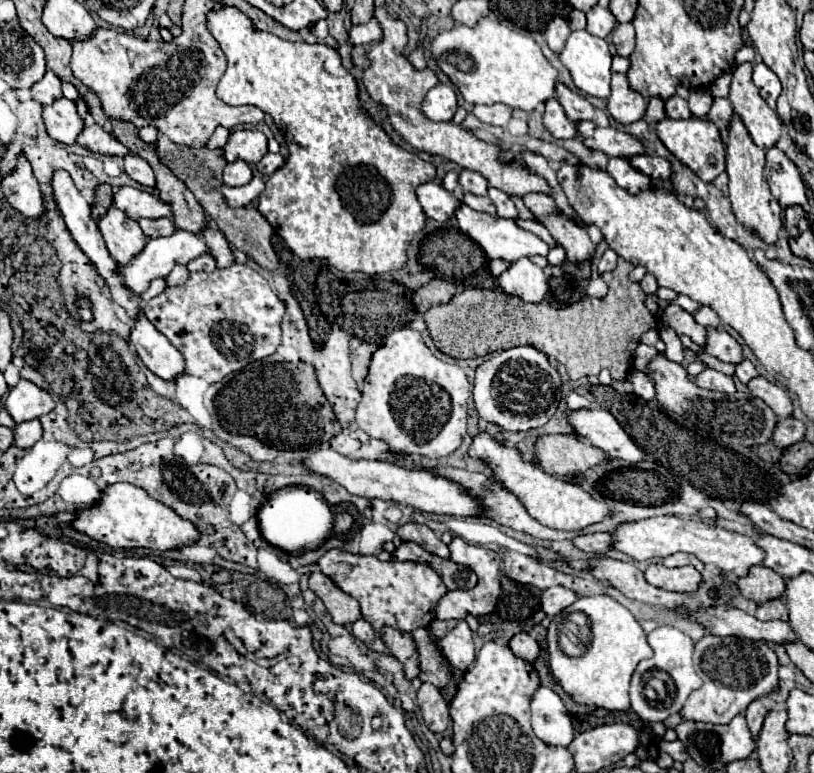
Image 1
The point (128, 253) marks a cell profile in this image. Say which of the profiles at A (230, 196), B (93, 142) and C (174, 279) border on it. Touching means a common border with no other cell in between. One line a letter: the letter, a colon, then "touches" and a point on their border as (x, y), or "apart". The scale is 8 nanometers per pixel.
A: apart
B: apart
C: apart

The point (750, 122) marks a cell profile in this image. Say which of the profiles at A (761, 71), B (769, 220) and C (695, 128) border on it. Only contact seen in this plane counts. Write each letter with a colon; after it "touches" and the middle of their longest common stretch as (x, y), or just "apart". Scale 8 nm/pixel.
A: touches (758, 90)
B: touches (748, 132)
C: apart

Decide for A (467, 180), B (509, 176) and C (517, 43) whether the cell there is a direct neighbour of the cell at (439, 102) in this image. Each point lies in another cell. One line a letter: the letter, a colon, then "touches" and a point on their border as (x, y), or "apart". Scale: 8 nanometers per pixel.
A: apart
B: touches (424, 113)
C: touches (456, 90)

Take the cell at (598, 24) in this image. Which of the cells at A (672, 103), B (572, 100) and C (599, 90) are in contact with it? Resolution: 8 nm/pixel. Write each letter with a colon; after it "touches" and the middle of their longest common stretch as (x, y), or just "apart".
A: apart
B: apart
C: touches (595, 35)

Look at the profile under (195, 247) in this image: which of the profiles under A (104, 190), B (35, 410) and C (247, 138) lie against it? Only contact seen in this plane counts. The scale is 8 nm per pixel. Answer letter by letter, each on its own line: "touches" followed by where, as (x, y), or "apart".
A: apart
B: apart
C: apart

